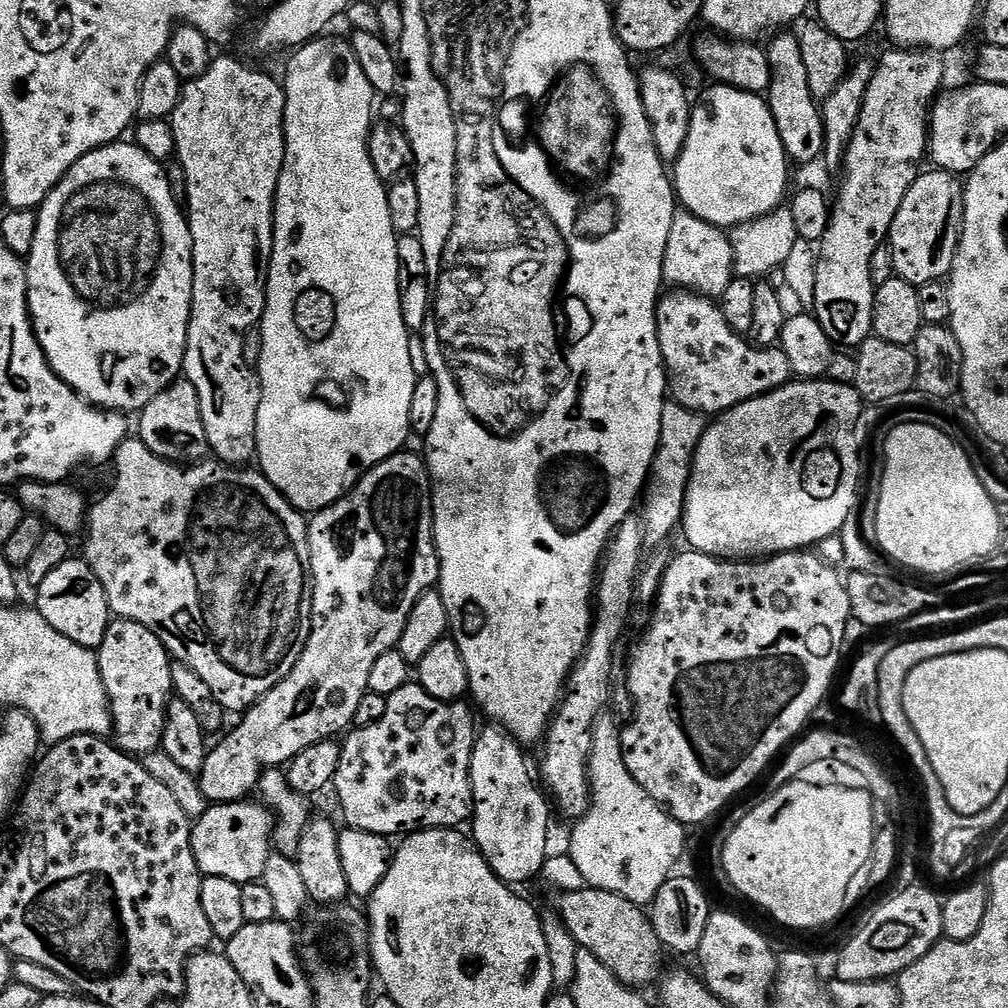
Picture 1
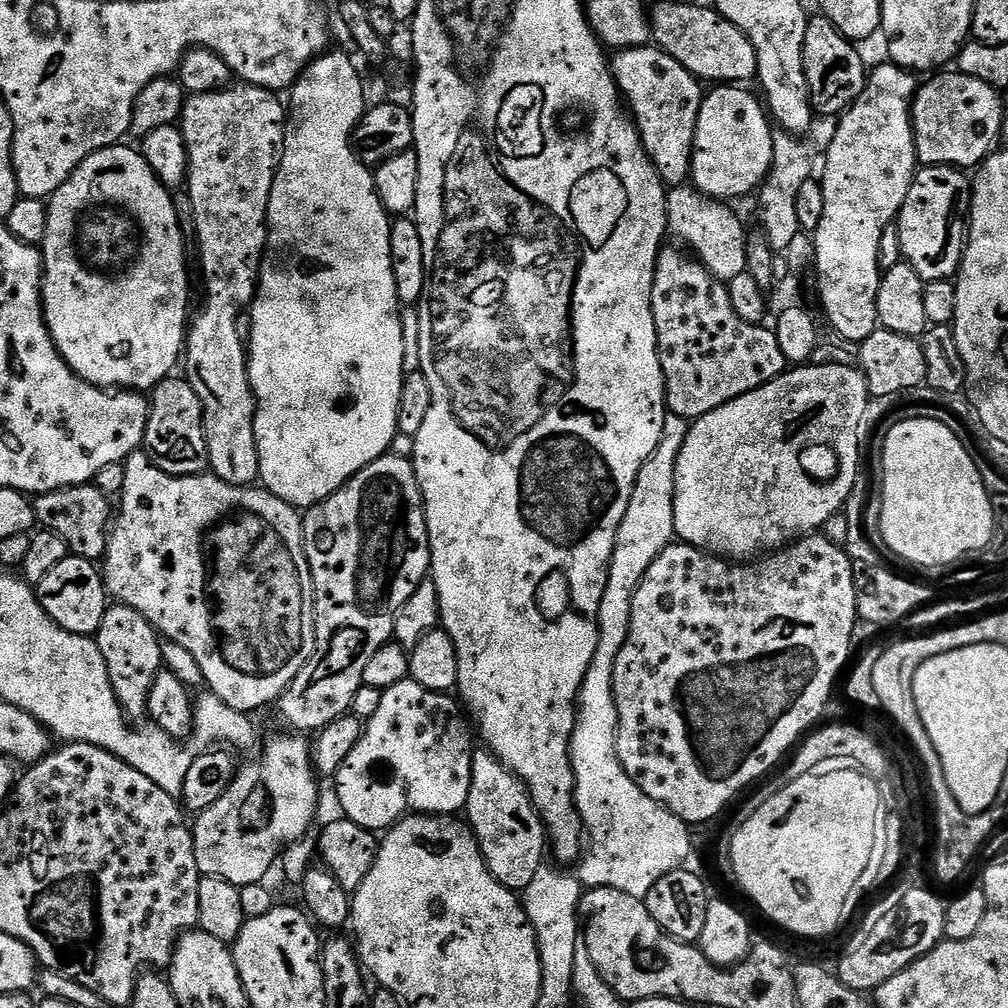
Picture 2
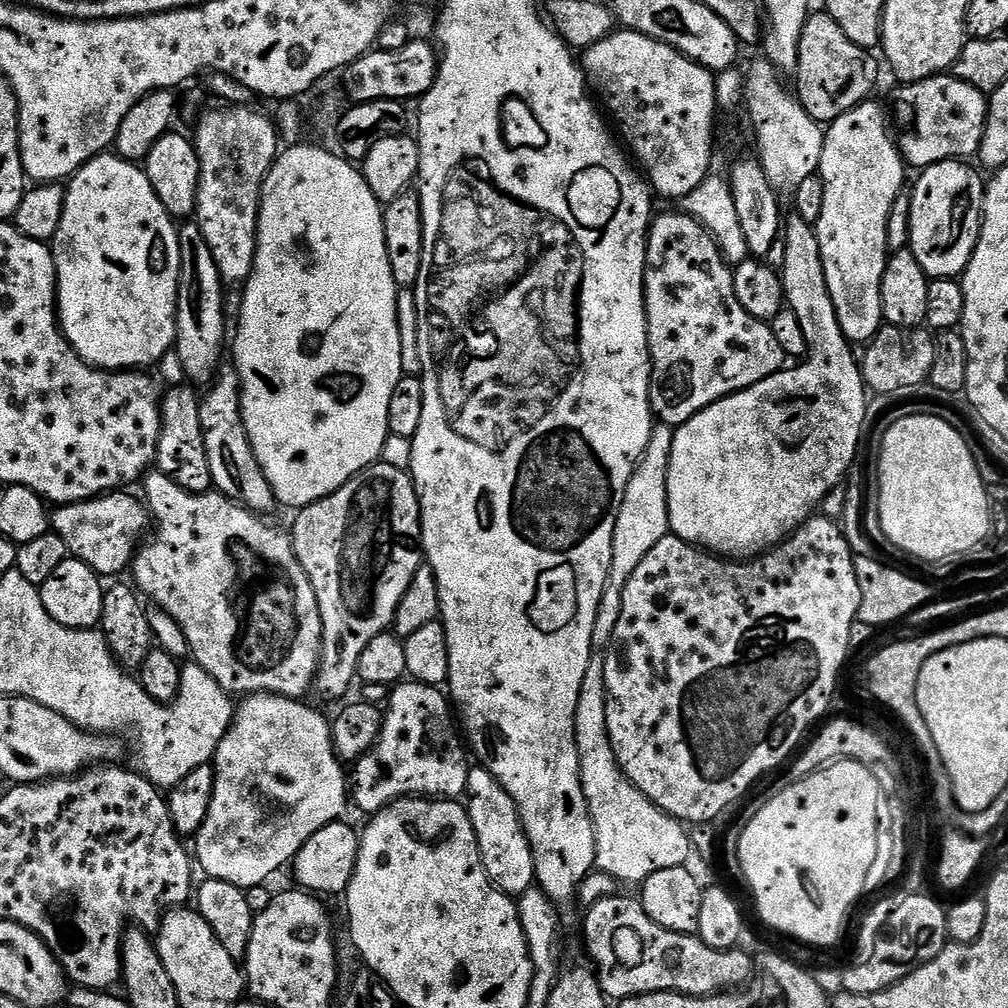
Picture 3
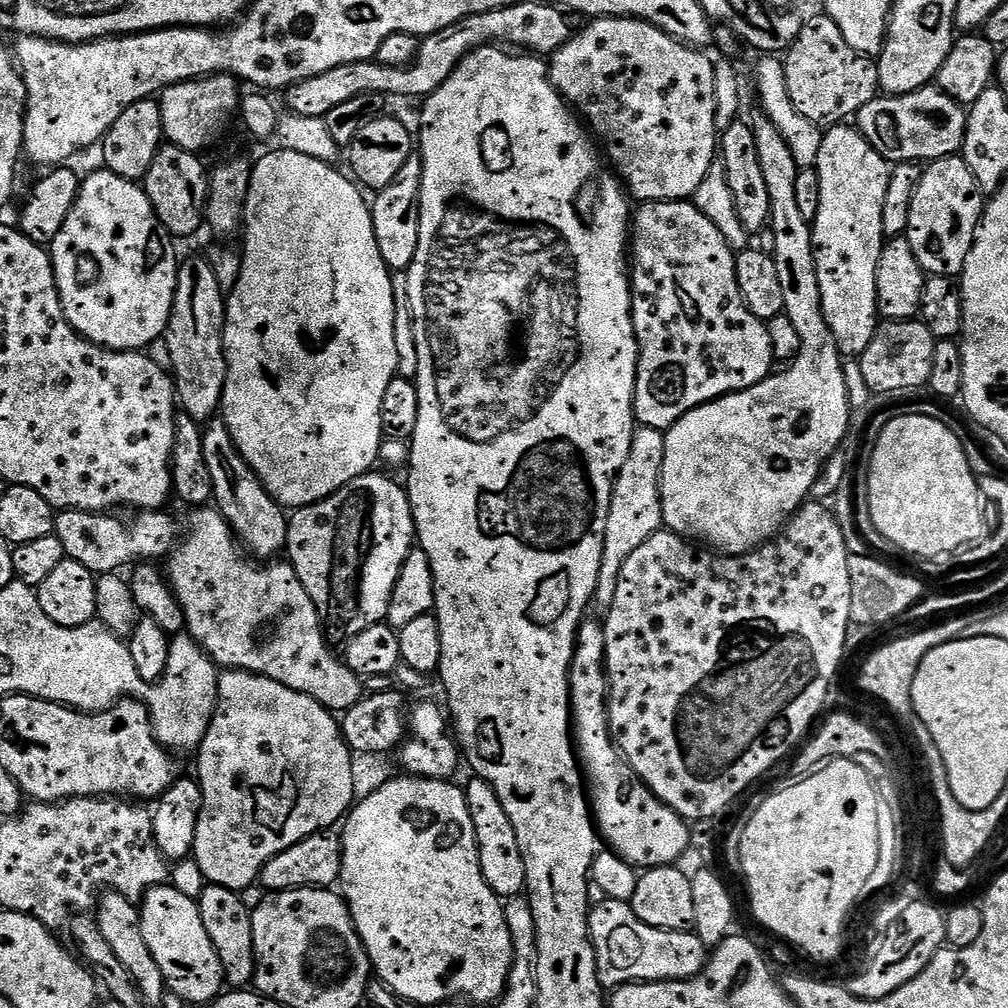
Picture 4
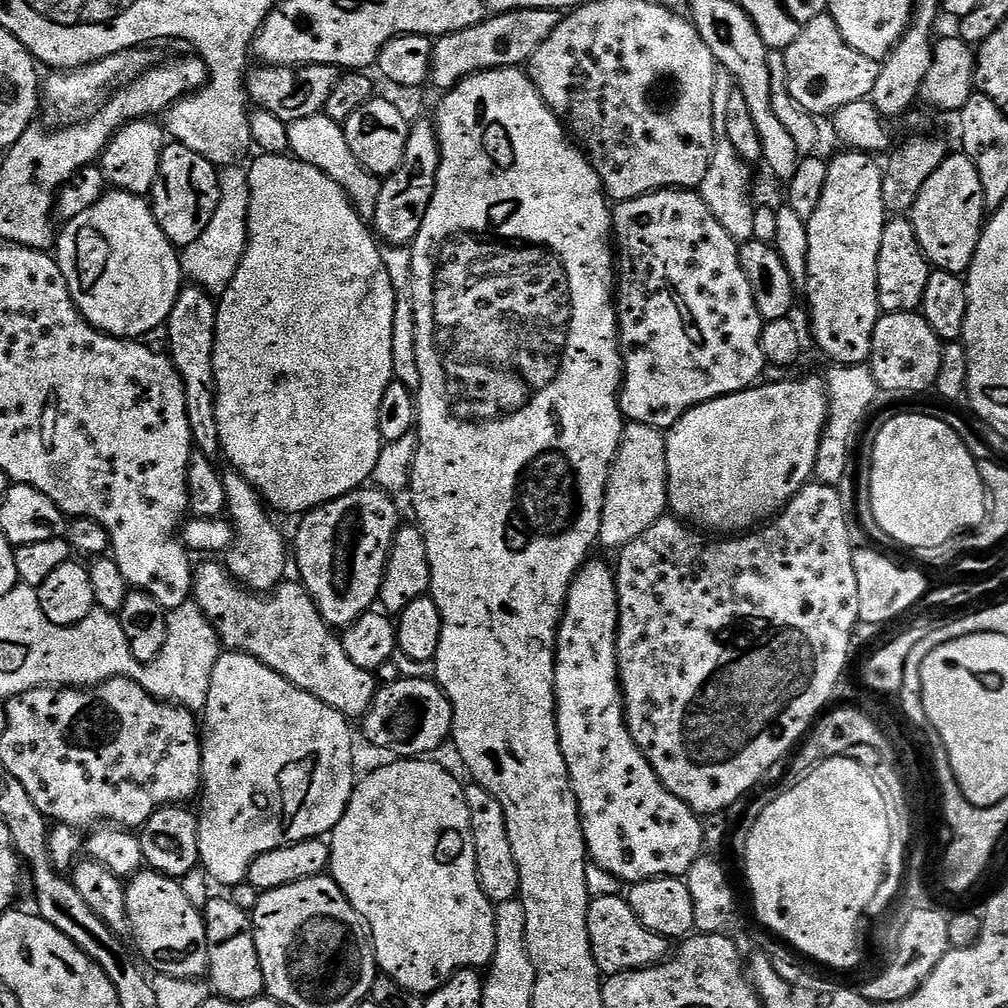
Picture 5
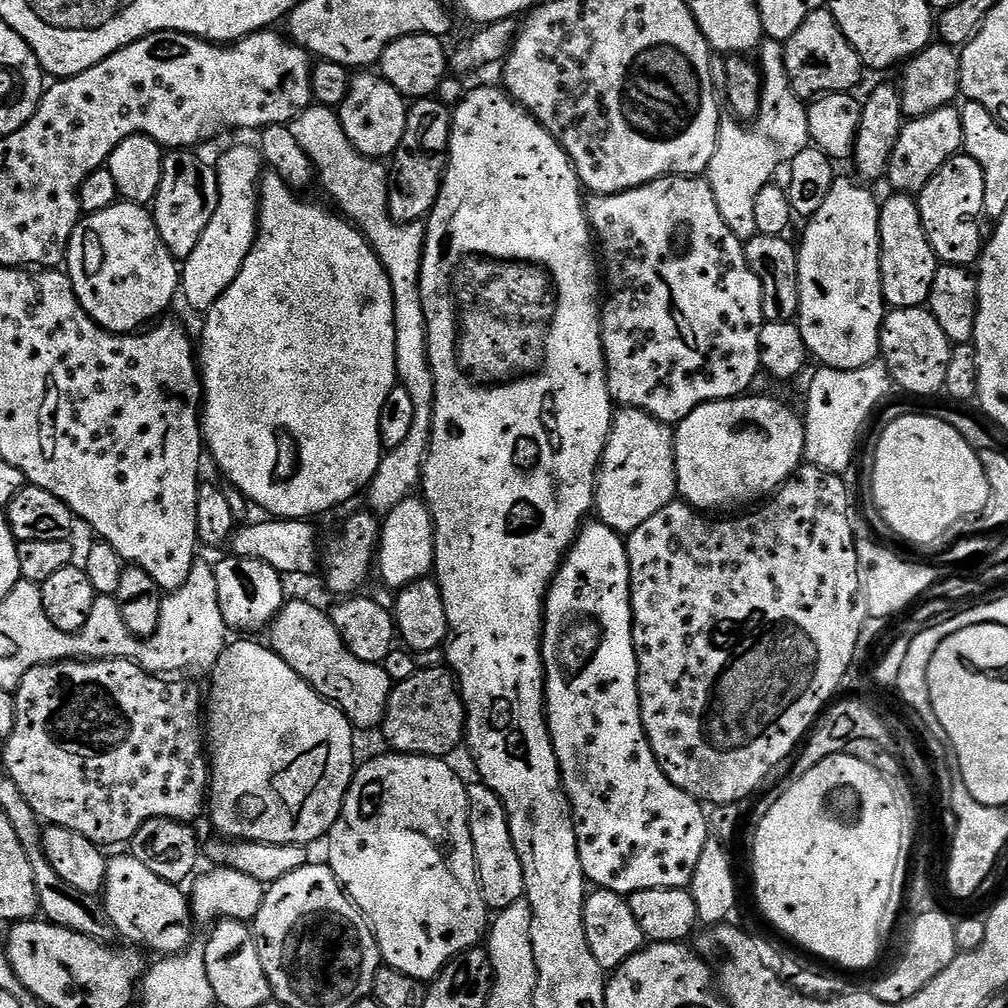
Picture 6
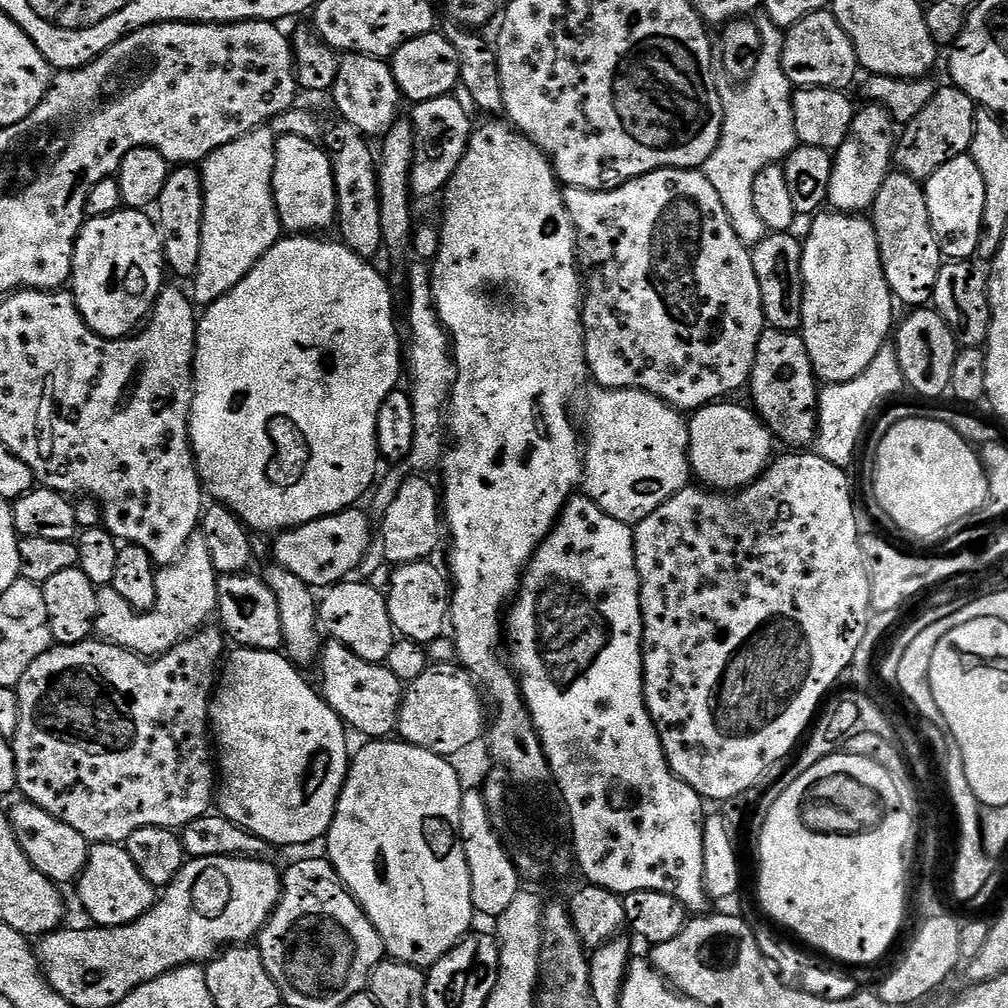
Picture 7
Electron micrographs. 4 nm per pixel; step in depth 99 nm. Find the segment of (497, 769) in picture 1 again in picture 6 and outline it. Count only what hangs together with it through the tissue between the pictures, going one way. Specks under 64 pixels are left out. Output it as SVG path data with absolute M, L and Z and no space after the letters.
M483 782L469 783L468 821L470 838L474 842L476 859L476 877L480 883L480 893L490 910L499 910L511 906L513 902L524 899L524 879L522 862L518 862L518 850L514 850L514 838L510 838L508 811L490 786Z

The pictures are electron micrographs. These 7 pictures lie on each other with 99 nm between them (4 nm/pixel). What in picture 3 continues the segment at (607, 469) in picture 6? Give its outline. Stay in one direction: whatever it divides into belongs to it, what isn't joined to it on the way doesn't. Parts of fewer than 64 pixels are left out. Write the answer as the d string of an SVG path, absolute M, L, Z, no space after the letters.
M657 423L653 427L644 457L636 465L624 491L622 506L618 510L618 518L614 526L614 546L608 581L594 622L593 649L607 649L608 643L612 641L614 626L618 626L618 614L622 610L622 590L626 582L630 582L630 574L634 574L642 558L646 558L646 554L650 554L650 550L654 550L654 546L658 546L658 542L662 542L662 538L669 535L668 467L673 431L673 425L670 424Z

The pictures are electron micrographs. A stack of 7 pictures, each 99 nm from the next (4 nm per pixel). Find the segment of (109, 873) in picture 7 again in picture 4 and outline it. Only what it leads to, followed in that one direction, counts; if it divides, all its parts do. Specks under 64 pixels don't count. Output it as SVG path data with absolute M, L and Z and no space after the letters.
M171 883L157 884L139 901L142 938L146 938L146 946L154 954L154 962L158 962L158 970L162 970L167 991L179 996L185 1005L208 1006L226 988L222 962L206 926L202 926L199 903L182 889L172 887Z

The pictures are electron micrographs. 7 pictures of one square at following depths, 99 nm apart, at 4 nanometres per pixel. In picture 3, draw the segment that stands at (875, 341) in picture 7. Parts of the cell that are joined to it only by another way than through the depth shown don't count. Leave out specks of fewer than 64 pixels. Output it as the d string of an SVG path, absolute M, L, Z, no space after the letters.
M865 100L827 125L818 173L826 198L822 202L824 213L814 226L838 322L844 337L856 346L867 345L882 327L880 287L890 255L886 230L890 210L905 191L904 157L896 147L889 121L884 121L885 105L883 108L874 101Z

